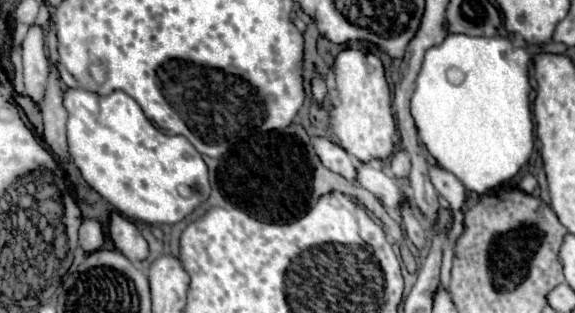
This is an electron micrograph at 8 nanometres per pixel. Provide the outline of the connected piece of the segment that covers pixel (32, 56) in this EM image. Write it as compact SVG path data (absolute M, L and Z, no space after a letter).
M30 25L22 41L22 63L24 63L24 85L26 95L40 103L48 79L48 57L46 57L46 35L42 25Z

